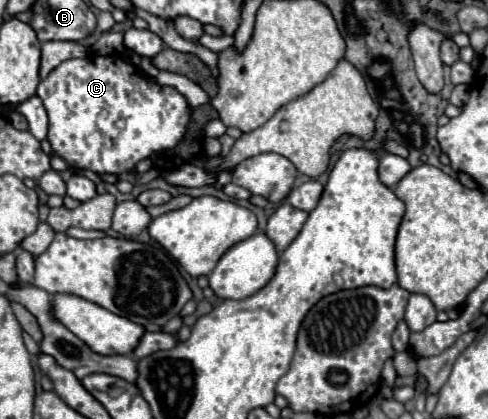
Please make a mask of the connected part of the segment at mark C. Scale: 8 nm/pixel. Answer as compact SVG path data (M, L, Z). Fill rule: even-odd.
M91 55L85 59L69 59L61 67L53 69L45 81L41 79L37 95L49 113L49 141L53 151L81 169L91 169L95 173L125 173L135 169L135 165L149 157L151 153L173 149L185 135L191 109L183 95L171 87L159 87L155 79L145 77L137 67L129 65L121 55ZM123 119L125 127L119 129L115 123Z

